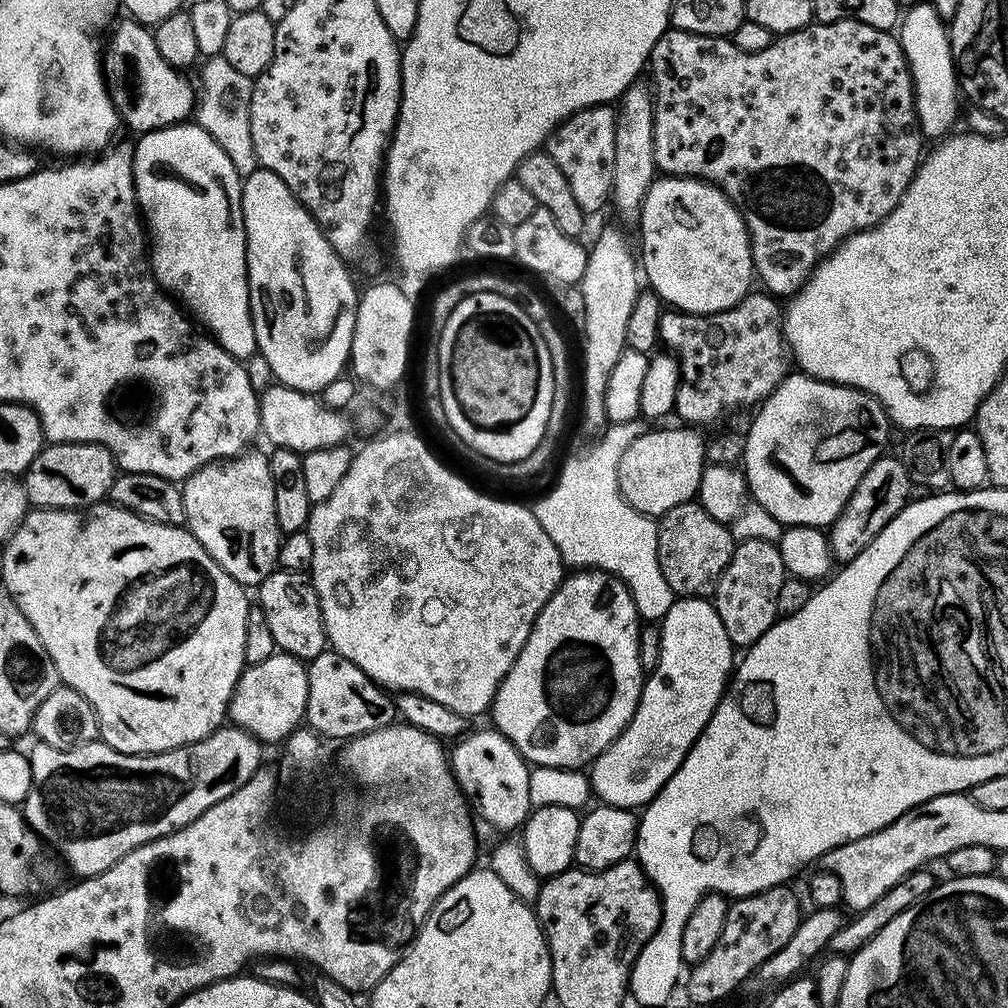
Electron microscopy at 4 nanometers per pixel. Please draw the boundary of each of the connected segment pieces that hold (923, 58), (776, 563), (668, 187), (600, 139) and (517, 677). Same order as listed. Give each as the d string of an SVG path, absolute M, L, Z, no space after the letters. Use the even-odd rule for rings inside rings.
M930 2L916 4L909 12L907 9L903 13L898 25L898 39L908 59L908 69L912 71L912 90L916 94L916 122L919 131L925 137L947 137L953 131L952 123L956 120L956 111L960 104L956 101L958 77L945 17L937 14Z
M741 540L737 543L726 570L722 570L718 578L714 593L718 618L722 618L722 626L726 626L726 634L737 649L744 650L758 642L758 638L776 623L778 590L785 579L782 556L773 541Z
M661 175L659 178L653 179L652 184L648 188L644 200L638 209L638 217L640 216L640 252L642 257L642 272L648 275L651 291L660 297L665 305L671 306L673 309L679 310L685 314L694 316L709 316L715 312L721 312L727 308L733 308L744 296L747 296L752 284L752 264L754 265L754 257L752 254L752 241L748 239L748 225L740 211L723 192L714 184L708 183L695 176L670 176Z
M596 104L593 108L578 110L567 120L561 122L546 141L548 157L562 170L568 183L570 194L574 194L574 202L586 214L596 212L604 203L609 203L614 178L614 134L616 133L616 108L612 104Z
M576 570L565 575L564 581L556 587L556 593L546 602L546 606L542 606L534 626L528 631L528 637L522 646L522 650L516 655L514 666L510 666L506 678L502 678L500 688L496 692L500 695L500 704L491 704L490 707L500 708L500 712L490 712L490 720L500 720L500 732L516 747L517 754L524 761L537 768L580 770L591 765L596 757L601 756L620 737L620 731L628 725L634 710L638 706L638 698L646 679L644 667L641 666L638 658L641 627L642 617L638 611L638 602L617 576L611 576L609 572L599 570ZM508 696L516 696L516 708L512 708L512 700L508 700ZM528 700L532 700L532 712L528 712L528 708L524 708L524 704L528 704Z

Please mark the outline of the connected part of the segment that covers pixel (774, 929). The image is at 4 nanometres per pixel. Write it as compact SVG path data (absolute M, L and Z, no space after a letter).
M791 887L767 888L753 896L741 896L728 905L726 926L722 926L722 936L706 954L706 958L691 965L686 976L688 996L696 1004L716 1004L735 993L741 982L749 979L766 958L778 954L794 938L802 919L800 900L791 892Z

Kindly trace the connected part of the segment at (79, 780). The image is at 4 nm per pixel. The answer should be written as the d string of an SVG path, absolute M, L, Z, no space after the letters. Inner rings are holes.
M221 726L215 732L210 733L205 740L199 740L193 744L187 744L181 748L175 748L172 752L153 752L151 756L131 756L130 754L122 754L118 750L114 750L108 744L101 742L99 739L89 740L71 745L67 748L55 748L49 744L33 743L32 752L27 753L30 762L30 770L32 771L32 781L30 782L30 794L24 799L22 811L24 821L34 829L37 836L45 845L52 844L52 848L57 853L61 852L64 844L72 844L72 842L80 842L80 840L98 840L104 836L114 834L114 830L124 830L124 832L150 832L150 839L157 840L163 836L168 836L172 832L184 828L190 822L194 822L194 818L198 818L210 806L214 806L218 802L222 802L222 798L226 798L238 790L242 786L246 786L246 782L250 782L250 778L259 770L264 761L265 745L257 740L255 736L251 736L244 728L235 726ZM122 816L122 824L112 826L114 818Z

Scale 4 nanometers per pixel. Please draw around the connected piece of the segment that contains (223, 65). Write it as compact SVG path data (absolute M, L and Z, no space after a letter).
M222 54L209 57L205 62L198 80L197 102L194 118L200 128L211 134L227 157L233 163L237 177L249 176L259 167L254 154L253 139L250 136L250 98L253 79L238 73Z

